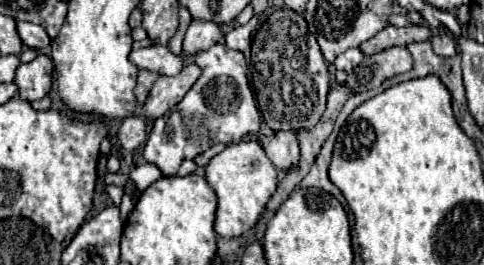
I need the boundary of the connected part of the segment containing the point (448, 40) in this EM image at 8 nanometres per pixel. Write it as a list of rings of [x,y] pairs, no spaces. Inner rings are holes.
[[[438,33],[430,41],[432,41],[432,49],[436,55],[440,55],[440,57],[454,57],[456,55],[456,41],[450,35]]]

